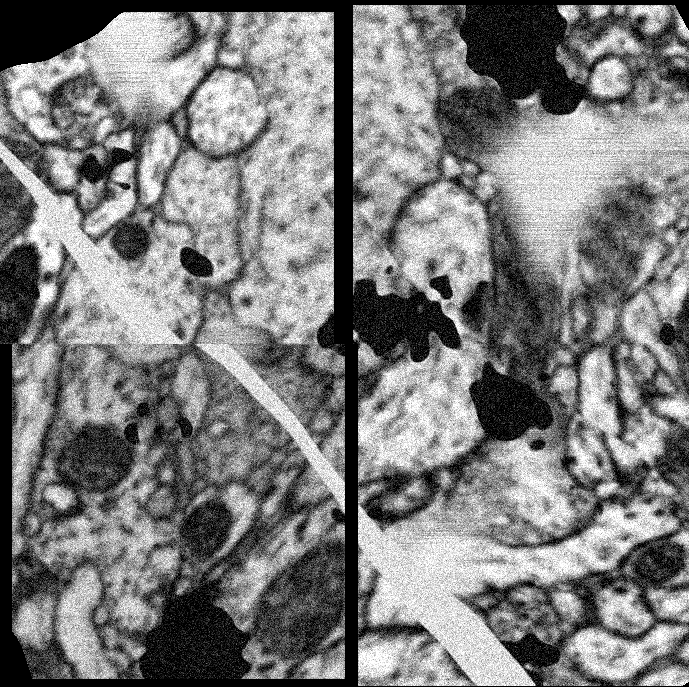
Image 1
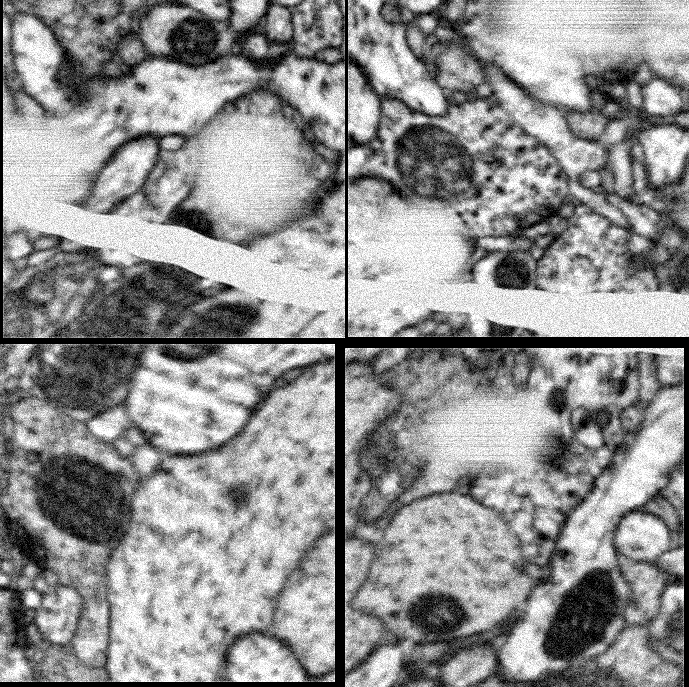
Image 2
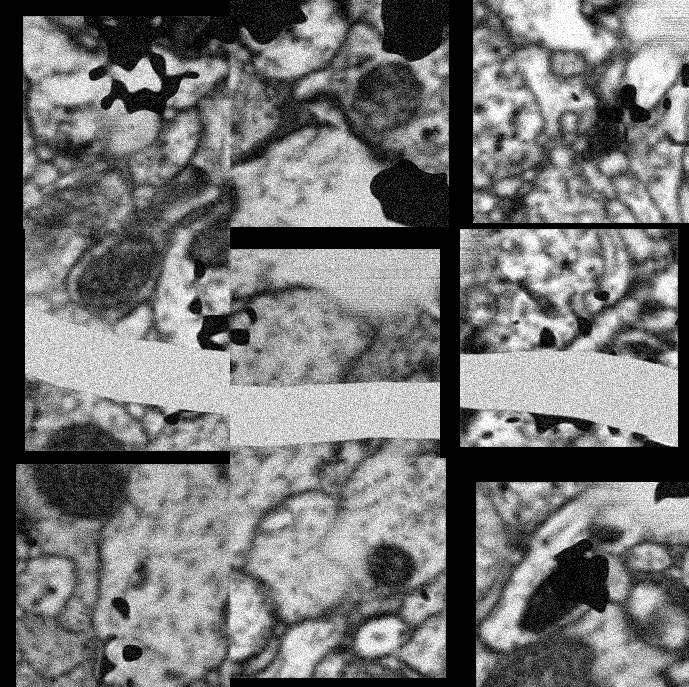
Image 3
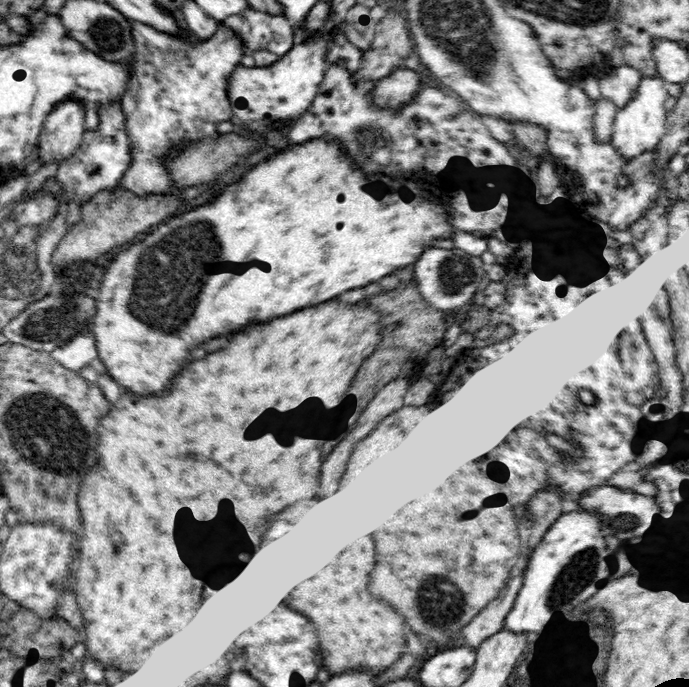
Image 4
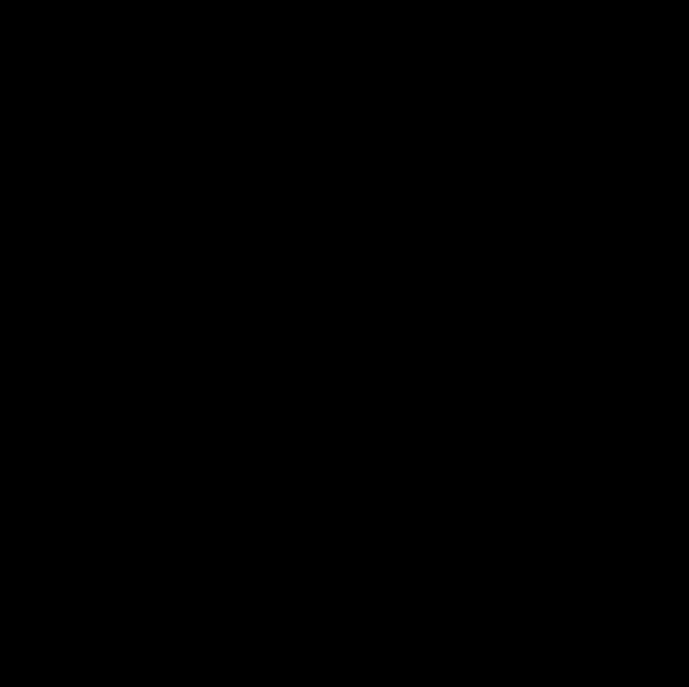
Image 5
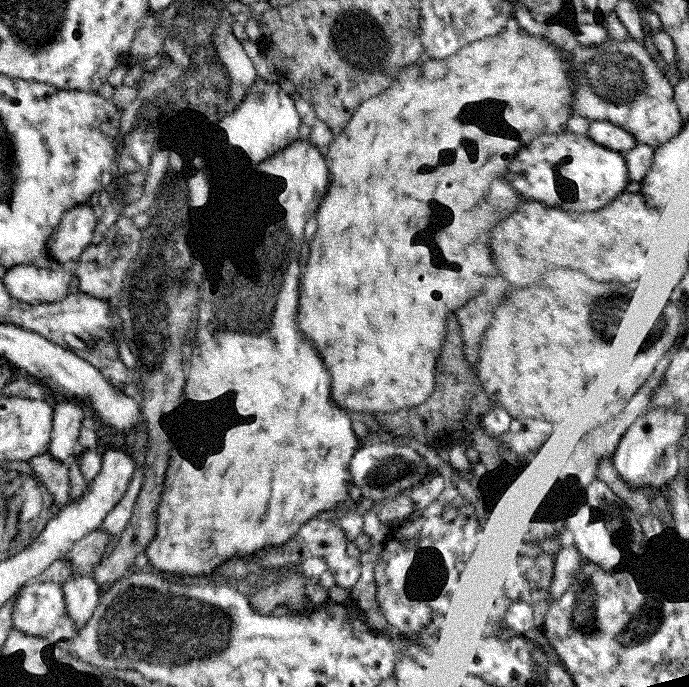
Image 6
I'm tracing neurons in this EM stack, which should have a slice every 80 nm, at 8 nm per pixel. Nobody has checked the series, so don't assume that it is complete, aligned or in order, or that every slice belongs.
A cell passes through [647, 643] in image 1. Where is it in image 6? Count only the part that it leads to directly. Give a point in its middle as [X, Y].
[13, 428]

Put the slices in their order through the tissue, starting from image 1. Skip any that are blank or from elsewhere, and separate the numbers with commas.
1, 2, 3, 4, 6

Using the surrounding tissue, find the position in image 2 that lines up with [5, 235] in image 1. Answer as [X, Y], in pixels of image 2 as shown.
[562, 679]

